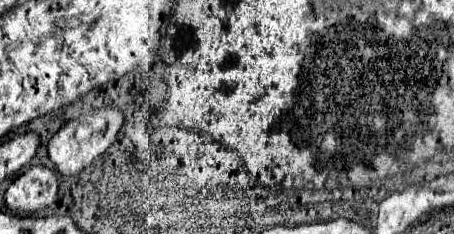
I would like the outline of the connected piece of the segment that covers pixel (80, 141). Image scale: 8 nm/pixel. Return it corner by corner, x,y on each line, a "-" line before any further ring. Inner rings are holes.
106,107
106,109
96,109
90,113
84,113
72,121
68,121
50,141
48,141
48,155
50,161
54,163
56,171
60,173
60,177
78,177
96,157
100,157
118,137
118,131
122,127
124,115
114,109
114,107

